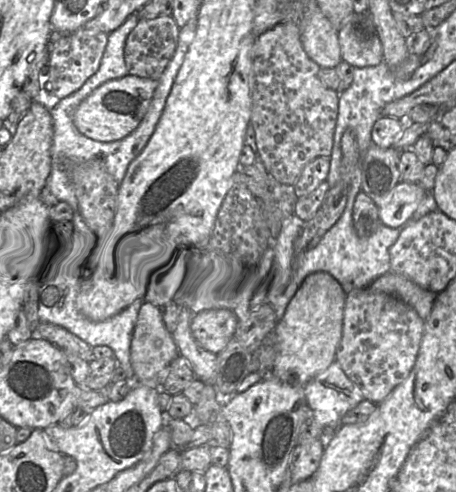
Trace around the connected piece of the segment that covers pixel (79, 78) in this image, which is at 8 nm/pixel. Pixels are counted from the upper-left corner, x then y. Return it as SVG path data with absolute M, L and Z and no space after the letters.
M78 29L48 42L48 79L44 89L60 100L77 91L97 71L107 43L108 34Z

